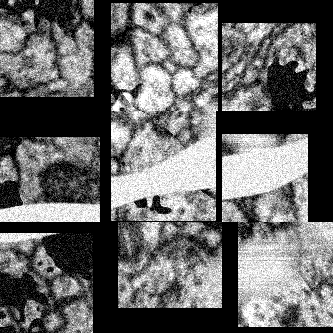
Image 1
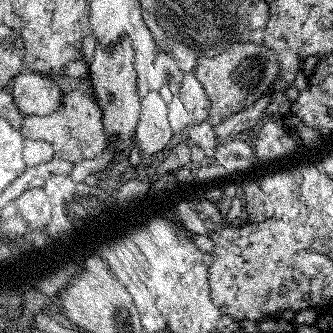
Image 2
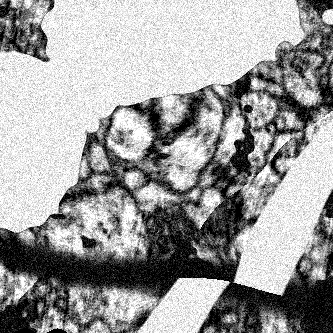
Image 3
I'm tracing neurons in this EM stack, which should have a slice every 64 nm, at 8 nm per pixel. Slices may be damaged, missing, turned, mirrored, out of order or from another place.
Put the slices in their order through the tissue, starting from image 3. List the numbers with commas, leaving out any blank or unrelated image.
3, 1, 2

